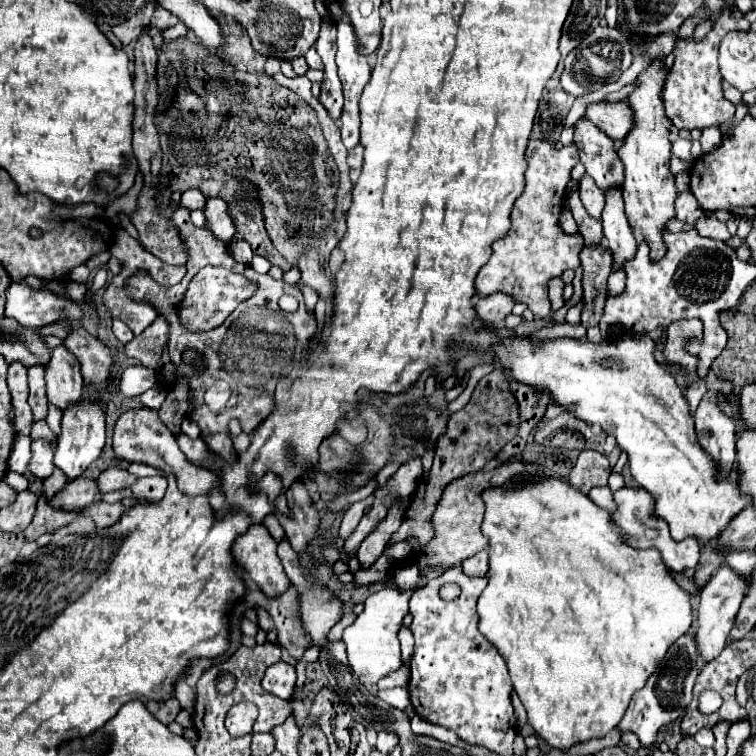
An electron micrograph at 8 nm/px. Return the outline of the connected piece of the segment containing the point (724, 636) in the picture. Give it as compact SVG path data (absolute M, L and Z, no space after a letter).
M720 567L718 573L710 579L710 583L704 585L702 593L700 593L700 607L698 607L698 621L696 621L696 629L694 629L694 641L698 647L698 659L702 663L710 663L714 661L722 649L728 643L728 633L734 625L734 619L738 615L740 603L746 595L746 585L742 585L742 581L738 581L738 577L734 577L734 573L730 573L730 569Z

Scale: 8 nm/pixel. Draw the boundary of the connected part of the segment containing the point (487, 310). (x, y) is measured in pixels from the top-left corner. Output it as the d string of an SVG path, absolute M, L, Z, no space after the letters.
M494 293L488 297L482 297L478 303L478 317L482 317L482 321L486 321L488 325L500 325L506 315L512 313L514 307L514 299L506 293Z

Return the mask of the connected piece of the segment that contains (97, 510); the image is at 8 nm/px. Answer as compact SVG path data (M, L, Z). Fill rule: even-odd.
M94 503L94 505L90 505L90 507L84 511L84 515L90 517L90 519L96 523L96 527L114 525L114 523L122 517L122 513L124 513L124 507L118 505L118 503L116 503L116 505Z

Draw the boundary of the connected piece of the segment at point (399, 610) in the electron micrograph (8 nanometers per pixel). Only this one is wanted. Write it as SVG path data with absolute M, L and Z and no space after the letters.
M384 587L372 593L364 601L364 611L358 615L358 619L344 629L342 639L348 649L348 663L362 685L376 685L384 675L396 671L402 665L398 631L404 615L408 613L408 601L412 593L414 589L400 591L398 587Z

